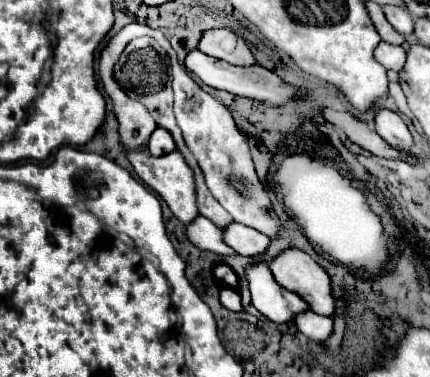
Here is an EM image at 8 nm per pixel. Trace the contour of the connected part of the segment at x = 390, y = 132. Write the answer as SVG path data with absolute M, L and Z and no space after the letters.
M380 110L376 114L376 132L396 150L410 150L412 134L406 128L404 120L390 110Z

